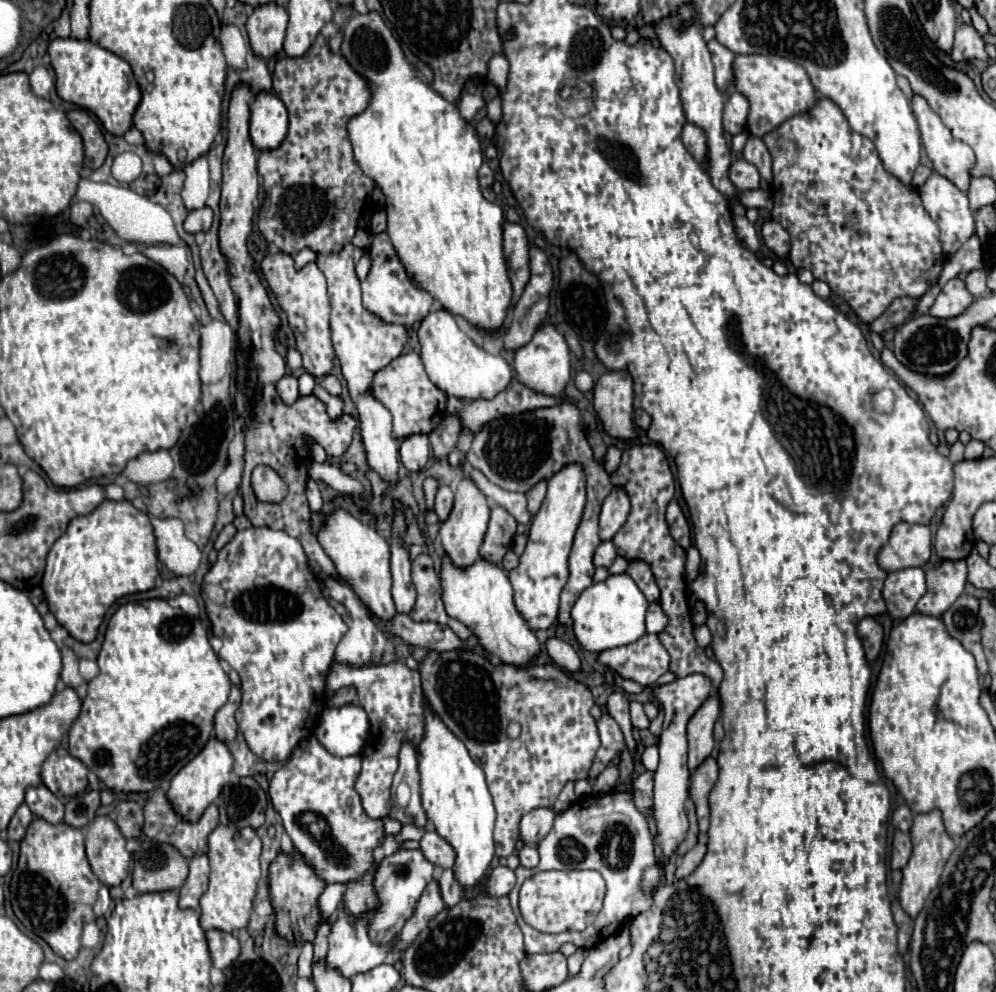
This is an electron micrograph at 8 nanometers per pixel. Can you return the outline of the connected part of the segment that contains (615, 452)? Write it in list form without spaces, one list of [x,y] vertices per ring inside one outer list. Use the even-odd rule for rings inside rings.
[[[611,446],[607,450],[605,458],[605,470],[608,474],[612,474],[621,462],[621,450],[616,446]]]

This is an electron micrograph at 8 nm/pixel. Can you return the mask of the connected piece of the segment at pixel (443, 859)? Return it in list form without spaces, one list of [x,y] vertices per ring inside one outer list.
[[[428,830],[422,840],[420,840],[420,850],[424,854],[424,858],[436,866],[442,866],[442,868],[452,868],[454,866],[454,850],[452,846],[440,838],[434,830]]]

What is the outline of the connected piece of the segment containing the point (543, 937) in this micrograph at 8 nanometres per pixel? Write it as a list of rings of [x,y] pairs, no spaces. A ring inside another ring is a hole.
[[[614,790],[604,796],[592,796],[586,800],[576,800],[566,812],[558,814],[554,820],[552,830],[548,836],[538,844],[540,864],[536,866],[538,872],[542,870],[596,870],[606,880],[606,898],[604,908],[600,910],[598,918],[582,932],[560,932],[560,934],[544,934],[528,926],[520,912],[518,912],[518,890],[526,878],[536,874],[536,870],[516,868],[516,886],[508,894],[512,902],[512,910],[518,918],[518,926],[524,934],[526,952],[556,952],[564,942],[572,942],[578,948],[592,948],[606,940],[614,932],[618,932],[628,920],[638,916],[640,912],[648,910],[652,900],[642,896],[638,884],[642,878],[642,870],[656,862],[652,834],[648,830],[648,822],[644,814],[636,808],[632,800],[632,792],[628,790]],[[594,818],[600,818],[594,822]],[[600,822],[600,824],[598,824]]]

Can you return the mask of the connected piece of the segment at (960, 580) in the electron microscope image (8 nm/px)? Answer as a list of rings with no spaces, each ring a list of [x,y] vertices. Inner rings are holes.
[[[944,560],[926,572],[926,594],[916,610],[928,616],[942,616],[966,588],[968,568],[964,560]]]

